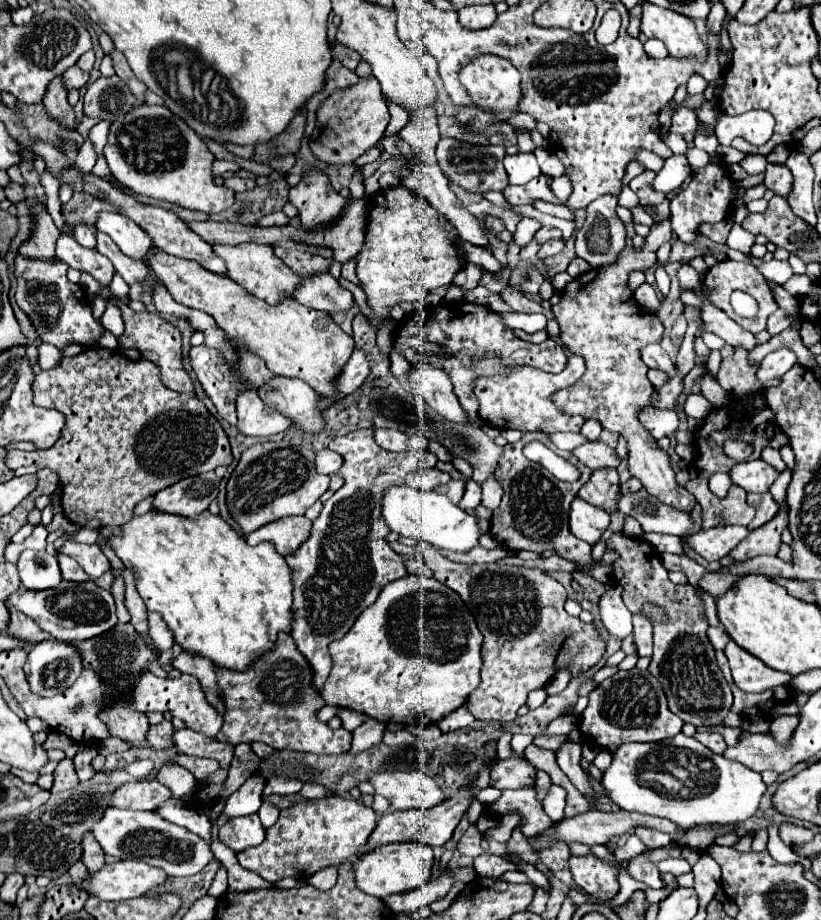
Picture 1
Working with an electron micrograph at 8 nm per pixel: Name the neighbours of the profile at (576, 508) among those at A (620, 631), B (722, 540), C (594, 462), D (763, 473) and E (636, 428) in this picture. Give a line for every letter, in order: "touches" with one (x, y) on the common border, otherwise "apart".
A: apart
B: apart
C: apart
D: apart
E: apart

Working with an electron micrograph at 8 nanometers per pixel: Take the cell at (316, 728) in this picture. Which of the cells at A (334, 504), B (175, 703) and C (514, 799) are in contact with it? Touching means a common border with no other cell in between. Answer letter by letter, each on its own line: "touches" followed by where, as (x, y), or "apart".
A: touches (307, 660)
B: touches (220, 727)
C: apart

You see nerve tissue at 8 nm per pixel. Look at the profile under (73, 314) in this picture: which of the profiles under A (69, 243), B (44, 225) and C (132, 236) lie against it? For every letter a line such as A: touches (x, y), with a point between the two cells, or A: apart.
A: touches (62, 261)
B: touches (36, 257)
C: apart

